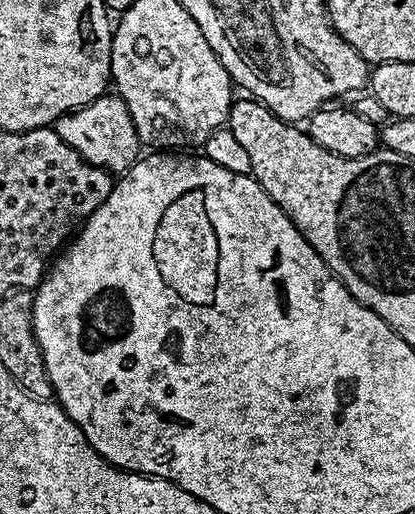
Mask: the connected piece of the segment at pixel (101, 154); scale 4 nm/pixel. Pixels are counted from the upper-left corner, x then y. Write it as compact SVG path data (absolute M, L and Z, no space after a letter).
M118 94L101 95L82 108L64 112L53 127L59 137L73 146L73 150L77 150L88 162L96 164L98 168L105 168L112 174L126 173L140 159L141 145L133 126L133 118L126 102Z

